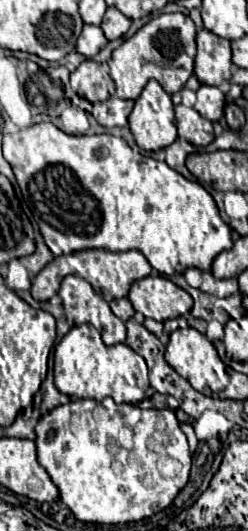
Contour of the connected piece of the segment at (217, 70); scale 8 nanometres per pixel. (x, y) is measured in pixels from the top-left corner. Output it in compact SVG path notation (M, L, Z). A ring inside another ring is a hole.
M198 30L196 34L196 60L194 60L194 76L200 84L220 86L232 76L232 60L230 60L230 42L212 34L210 30Z

